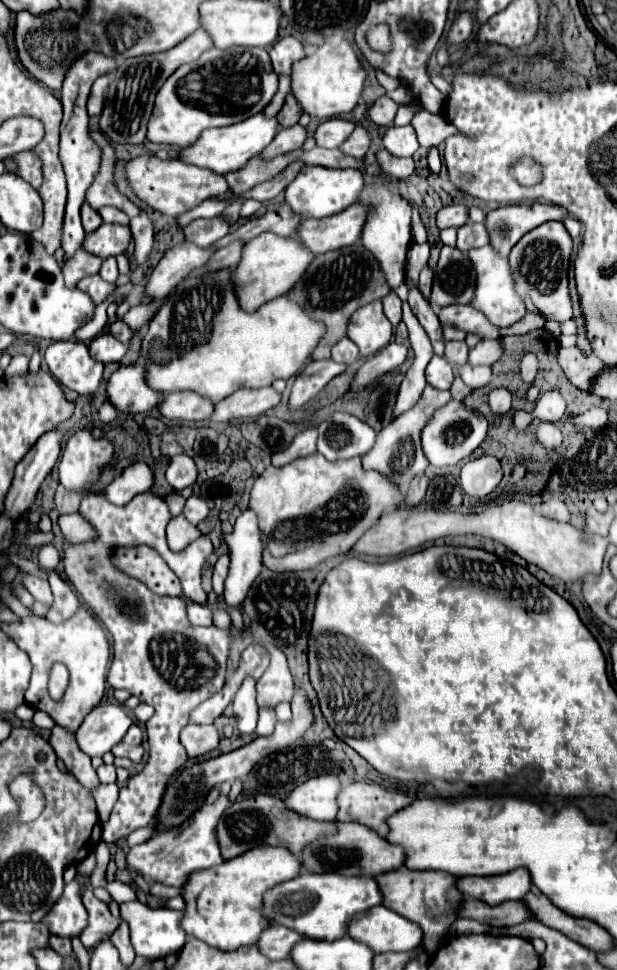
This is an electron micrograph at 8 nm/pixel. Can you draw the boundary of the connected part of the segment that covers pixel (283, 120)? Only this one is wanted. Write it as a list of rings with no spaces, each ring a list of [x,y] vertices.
[[[289,94],[283,108],[279,110],[277,114],[277,120],[279,120],[279,126],[285,128],[285,126],[291,126],[295,122],[299,122],[299,116],[301,116],[301,106],[297,104],[297,100]]]

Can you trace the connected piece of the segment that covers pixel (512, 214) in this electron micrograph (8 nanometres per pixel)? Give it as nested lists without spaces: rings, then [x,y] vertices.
[[[515,204],[515,206],[499,206],[489,210],[485,216],[485,228],[489,232],[491,246],[499,252],[499,256],[509,256],[511,248],[533,228],[549,220],[563,220],[567,210],[551,204]]]

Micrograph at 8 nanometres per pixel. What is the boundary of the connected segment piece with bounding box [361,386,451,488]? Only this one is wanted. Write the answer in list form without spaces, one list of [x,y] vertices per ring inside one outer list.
[[[427,386],[423,390],[423,396],[419,398],[419,402],[409,410],[405,412],[403,416],[399,416],[397,420],[393,420],[389,426],[385,426],[379,434],[377,434],[377,440],[375,440],[375,446],[361,458],[361,464],[365,470],[375,470],[383,476],[387,476],[393,484],[397,484],[399,488],[407,488],[409,482],[423,474],[423,470],[427,468],[427,460],[421,452],[421,438],[419,438],[419,432],[421,428],[425,426],[425,420],[431,416],[431,412],[435,412],[439,406],[445,406],[447,402],[451,400],[451,394],[449,392],[443,392],[443,390],[437,390],[433,386]]]

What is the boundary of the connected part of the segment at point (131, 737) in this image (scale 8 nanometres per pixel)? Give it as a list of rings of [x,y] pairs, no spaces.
[[[133,724],[133,726],[127,730],[127,734],[123,736],[123,740],[113,746],[111,752],[113,752],[117,758],[125,756],[125,758],[131,758],[131,760],[137,764],[137,762],[143,758],[143,746],[141,746],[141,742],[143,742],[143,732],[141,732],[141,728],[139,728],[137,724]]]

